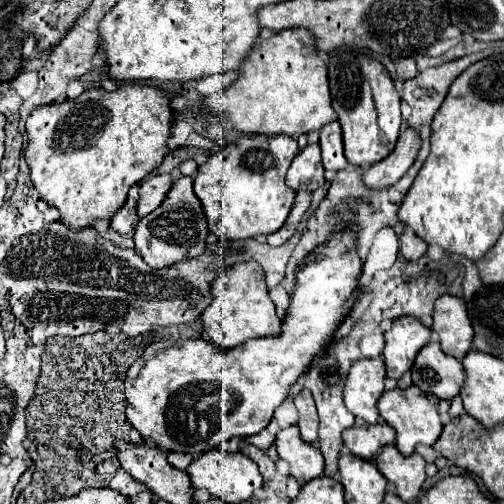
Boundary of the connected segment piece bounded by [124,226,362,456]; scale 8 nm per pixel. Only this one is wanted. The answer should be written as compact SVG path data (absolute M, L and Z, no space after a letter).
M350 226L340 232L332 232L328 242L320 244L310 256L310 262L296 272L296 284L290 294L290 306L282 320L282 330L278 336L262 336L252 338L236 348L222 350L216 344L196 338L196 340L162 340L150 344L142 358L134 362L126 374L126 418L128 422L142 434L150 444L160 446L164 452L190 452L192 456L200 456L224 440L234 436L248 438L264 430L276 406L284 402L290 394L290 388L302 376L302 372L312 364L318 352L330 344L334 338L342 318L344 308L350 298L358 294L358 280L362 272L362 260L356 252L356 230Z

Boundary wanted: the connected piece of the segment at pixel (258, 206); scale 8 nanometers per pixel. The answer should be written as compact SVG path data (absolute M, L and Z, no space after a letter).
M286 134L278 136L242 136L236 142L228 144L218 154L210 156L202 166L198 166L198 172L194 176L194 194L200 198L206 222L210 232L214 232L222 240L240 240L240 238L252 238L252 236L268 236L276 230L280 230L290 214L290 208L294 204L296 192L286 186L284 176L290 166L290 162L298 156L300 148L294 138Z

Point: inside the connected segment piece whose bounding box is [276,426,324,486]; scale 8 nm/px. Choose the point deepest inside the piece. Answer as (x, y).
(306, 462)

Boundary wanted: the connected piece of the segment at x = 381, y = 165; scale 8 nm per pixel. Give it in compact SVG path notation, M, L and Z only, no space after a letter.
M404 128L390 156L380 160L378 164L372 164L364 172L362 176L364 184L368 184L368 188L386 188L394 184L414 164L418 150L420 150L420 134L414 128Z

